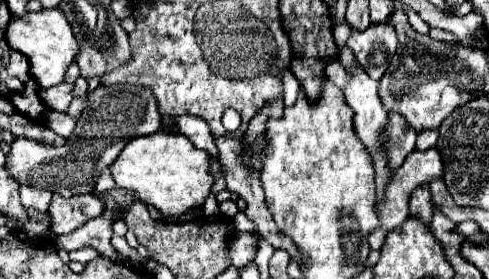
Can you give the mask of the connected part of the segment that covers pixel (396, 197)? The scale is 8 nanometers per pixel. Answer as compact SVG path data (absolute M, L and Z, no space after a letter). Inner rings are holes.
M437 147L427 149L427 151L413 151L405 163L395 171L395 179L391 179L389 187L387 187L387 195L385 195L385 203L379 205L379 227L375 231L371 231L369 235L369 245L371 249L381 249L385 237L389 231L397 229L401 223L407 221L409 217L409 197L413 193L413 189L431 183L433 179L441 179L443 177L443 165L441 165L441 153Z

